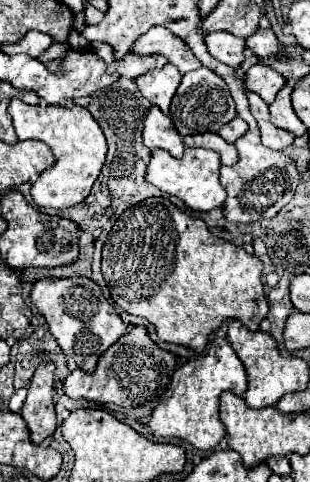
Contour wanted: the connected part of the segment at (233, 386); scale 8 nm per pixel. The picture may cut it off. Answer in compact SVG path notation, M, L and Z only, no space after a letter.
M215 337L209 355L197 361L187 361L173 373L167 395L153 409L149 427L155 437L177 437L201 451L215 449L225 437L225 425L219 419L219 395L223 391L245 393L245 389L247 373L241 359L235 355L227 339Z

